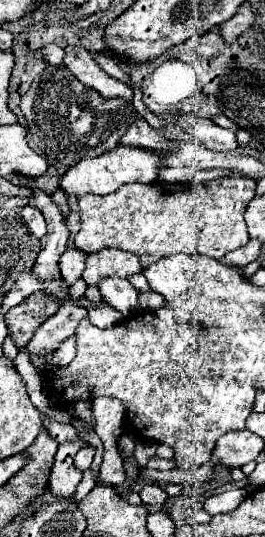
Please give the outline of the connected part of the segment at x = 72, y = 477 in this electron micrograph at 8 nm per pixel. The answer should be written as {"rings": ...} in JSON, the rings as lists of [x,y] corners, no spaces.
{"rings":[[[64,443],[58,445],[54,465],[50,469],[50,479],[48,483],[52,485],[52,491],[56,495],[72,497],[78,481],[82,479],[82,473],[74,469],[74,455],[76,455],[78,443]]]}

